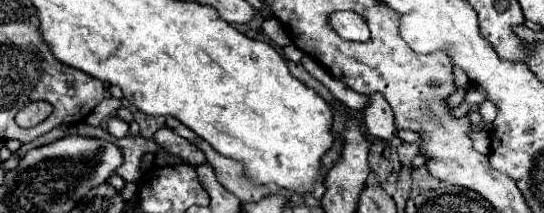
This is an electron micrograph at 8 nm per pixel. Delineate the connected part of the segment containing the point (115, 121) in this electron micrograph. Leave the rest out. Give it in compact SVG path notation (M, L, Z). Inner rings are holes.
M111 117L109 119L109 129L107 129L113 137L117 137L117 139L123 139L123 137L127 137L129 135L129 125L125 123L125 121L121 121L119 117Z

